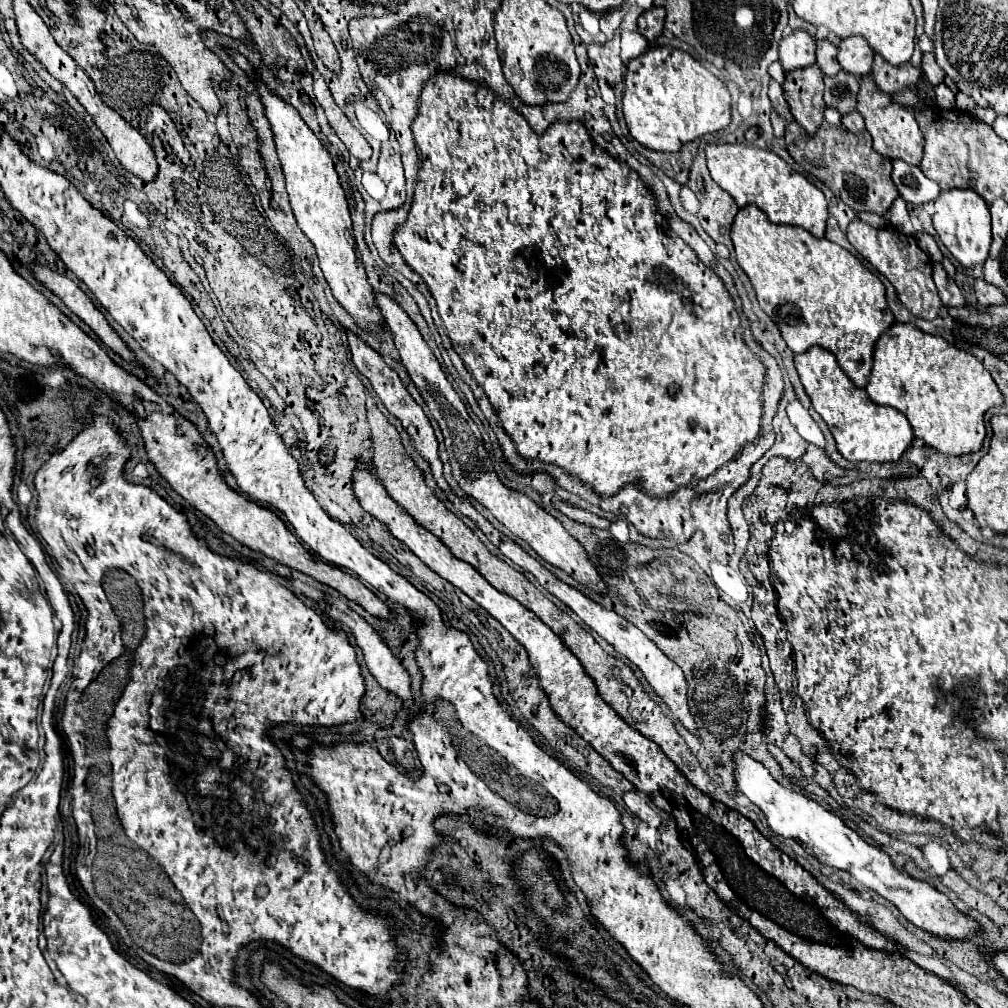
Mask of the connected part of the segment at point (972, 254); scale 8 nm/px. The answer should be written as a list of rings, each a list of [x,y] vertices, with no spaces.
[[[948,189],[936,197],[934,207],[936,207],[936,213],[932,215],[934,229],[938,231],[948,251],[964,267],[982,265],[990,249],[990,211],[986,201],[972,189]]]

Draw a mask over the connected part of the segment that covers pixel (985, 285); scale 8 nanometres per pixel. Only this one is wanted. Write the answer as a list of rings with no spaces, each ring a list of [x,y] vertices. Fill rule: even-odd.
[[[984,277],[976,279],[974,291],[976,291],[976,297],[978,297],[980,305],[998,305],[1000,301],[1006,301],[1004,293],[996,285],[988,283]]]

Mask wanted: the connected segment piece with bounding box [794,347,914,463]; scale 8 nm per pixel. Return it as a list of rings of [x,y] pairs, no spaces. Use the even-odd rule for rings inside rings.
[[[812,347],[806,353],[796,355],[794,365],[816,413],[820,413],[820,417],[830,427],[838,451],[844,459],[852,463],[898,461],[904,455],[904,451],[912,445],[914,435],[910,421],[898,409],[874,403],[864,389],[858,389],[848,379],[848,375],[840,369],[836,357],[830,351],[822,347]]]

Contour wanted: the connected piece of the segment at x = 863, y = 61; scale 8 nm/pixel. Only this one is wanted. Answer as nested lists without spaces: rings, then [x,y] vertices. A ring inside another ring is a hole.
[[[846,37],[838,45],[838,61],[844,71],[854,73],[854,75],[864,75],[870,71],[872,61],[874,61],[874,51],[866,43],[864,37]]]

